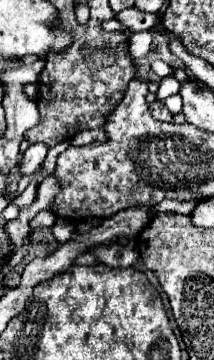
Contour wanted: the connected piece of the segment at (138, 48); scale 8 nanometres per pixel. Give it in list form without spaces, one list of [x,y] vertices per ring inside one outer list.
[[[150,28],[150,30],[142,30],[142,32],[134,32],[132,36],[130,36],[130,40],[128,40],[128,50],[136,56],[136,58],[140,58],[140,56],[146,56],[148,52],[150,52],[150,40],[154,38],[154,36],[158,36],[160,32],[156,30],[156,28]]]

